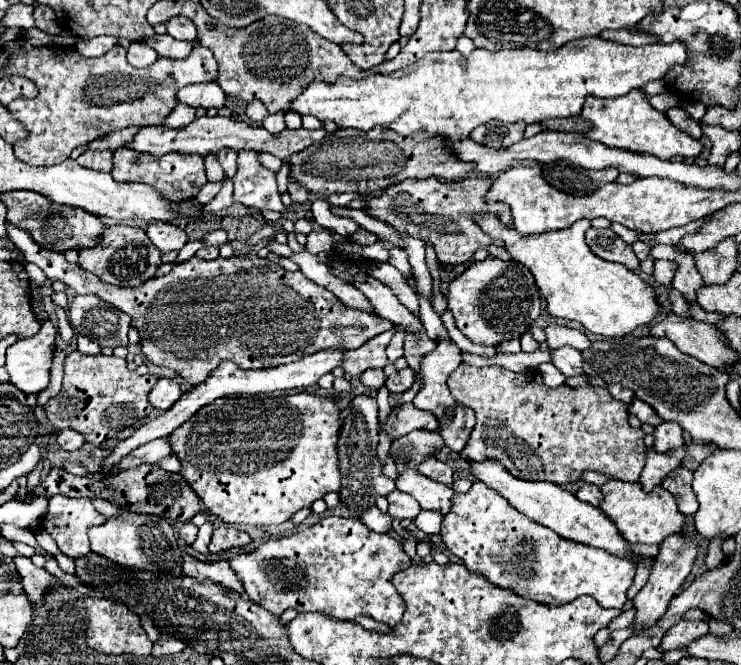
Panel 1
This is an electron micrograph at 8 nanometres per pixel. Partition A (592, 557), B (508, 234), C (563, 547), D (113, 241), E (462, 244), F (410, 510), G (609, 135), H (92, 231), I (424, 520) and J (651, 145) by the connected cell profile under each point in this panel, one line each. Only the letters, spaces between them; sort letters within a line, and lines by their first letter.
A C
B
D
E
F
G J
H
I

